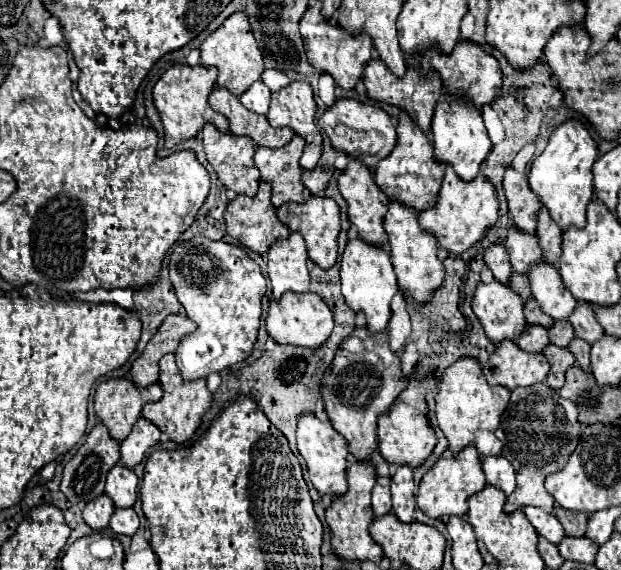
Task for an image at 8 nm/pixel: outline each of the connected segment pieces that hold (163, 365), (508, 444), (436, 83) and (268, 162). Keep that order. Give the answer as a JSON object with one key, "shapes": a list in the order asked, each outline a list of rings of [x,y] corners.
{"shapes":[[[[175,354],[163,356],[159,360],[159,384],[163,388],[163,398],[155,404],[147,404],[147,408],[143,408],[143,418],[157,424],[157,428],[163,434],[167,434],[169,440],[173,440],[177,444],[185,444],[193,438],[193,434],[201,426],[203,414],[211,408],[211,392],[207,390],[205,380],[187,382],[179,376],[179,370],[175,364]]],[[[533,384],[527,388],[515,388],[511,392],[509,406],[505,408],[497,428],[497,438],[503,442],[503,458],[507,458],[517,472],[517,488],[505,502],[507,514],[525,506],[537,506],[545,512],[553,510],[555,500],[551,500],[543,486],[545,476],[565,468],[567,458],[579,442],[579,436],[581,426],[577,422],[577,414],[575,410],[561,406],[561,396],[557,390],[549,388],[547,384]]],[[[411,56],[411,58],[415,60],[415,66],[407,66],[407,74],[403,78],[395,78],[389,72],[389,68],[385,68],[385,64],[381,60],[371,60],[365,68],[363,82],[365,82],[365,88],[367,88],[367,96],[371,100],[407,110],[411,120],[421,128],[421,132],[427,134],[429,126],[431,126],[435,104],[443,96],[443,84],[439,80],[439,74],[435,74],[435,72],[427,74],[427,78],[421,78],[421,74],[419,74],[419,56]]],[[[293,136],[283,148],[257,148],[255,166],[261,172],[261,180],[269,182],[273,188],[273,206],[279,208],[287,202],[303,202],[303,182],[299,158],[303,154],[305,140]]]]}

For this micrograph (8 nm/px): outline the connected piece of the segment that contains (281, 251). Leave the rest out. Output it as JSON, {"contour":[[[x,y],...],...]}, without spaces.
{"contour":[[[293,232],[289,238],[271,244],[267,252],[267,266],[273,300],[279,300],[287,290],[309,292],[307,250],[299,232]]]}

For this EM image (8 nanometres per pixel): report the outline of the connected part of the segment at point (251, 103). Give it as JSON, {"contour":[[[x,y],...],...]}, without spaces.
{"contour":[[[257,80],[239,100],[243,106],[247,106],[251,112],[255,114],[267,114],[269,110],[269,98],[271,98],[271,90],[261,82]]]}

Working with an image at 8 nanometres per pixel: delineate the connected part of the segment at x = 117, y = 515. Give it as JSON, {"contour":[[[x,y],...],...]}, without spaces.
{"contour":[[[119,508],[113,512],[109,528],[115,534],[125,534],[125,536],[133,536],[139,528],[139,516],[135,514],[133,508]]]}

